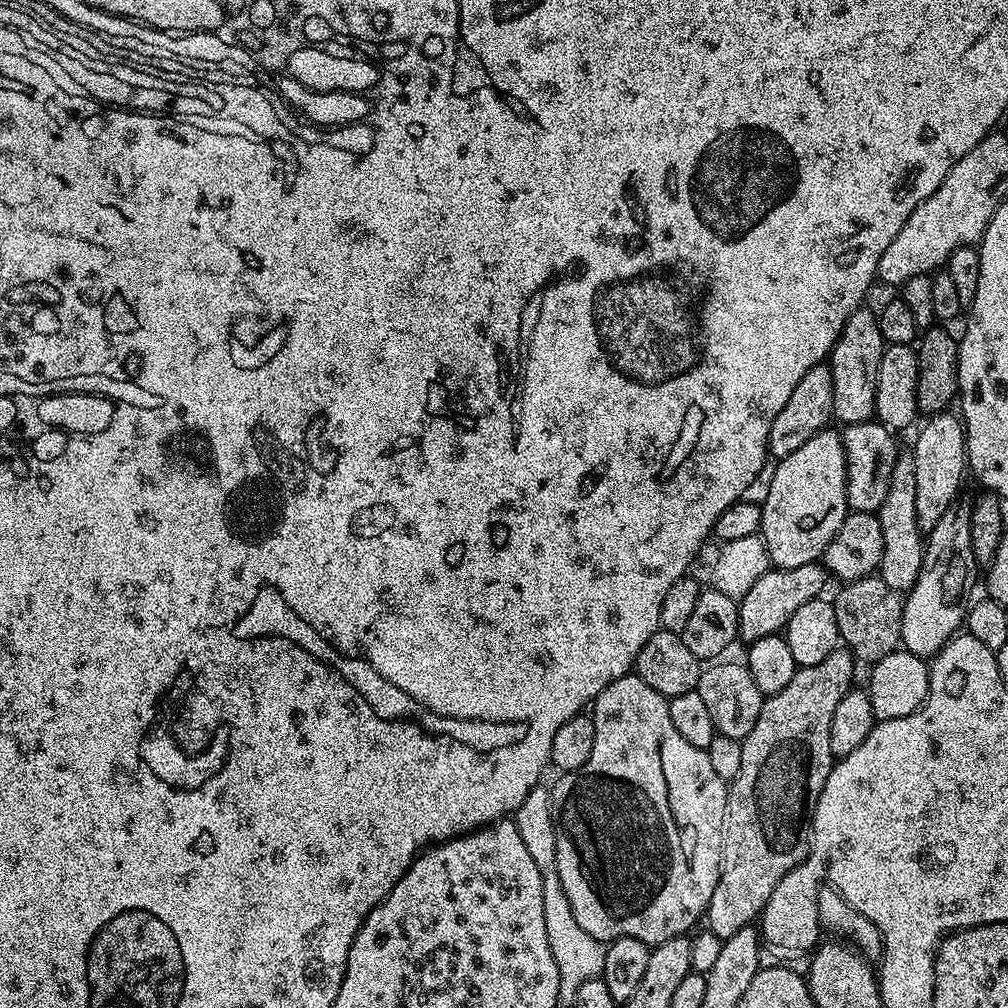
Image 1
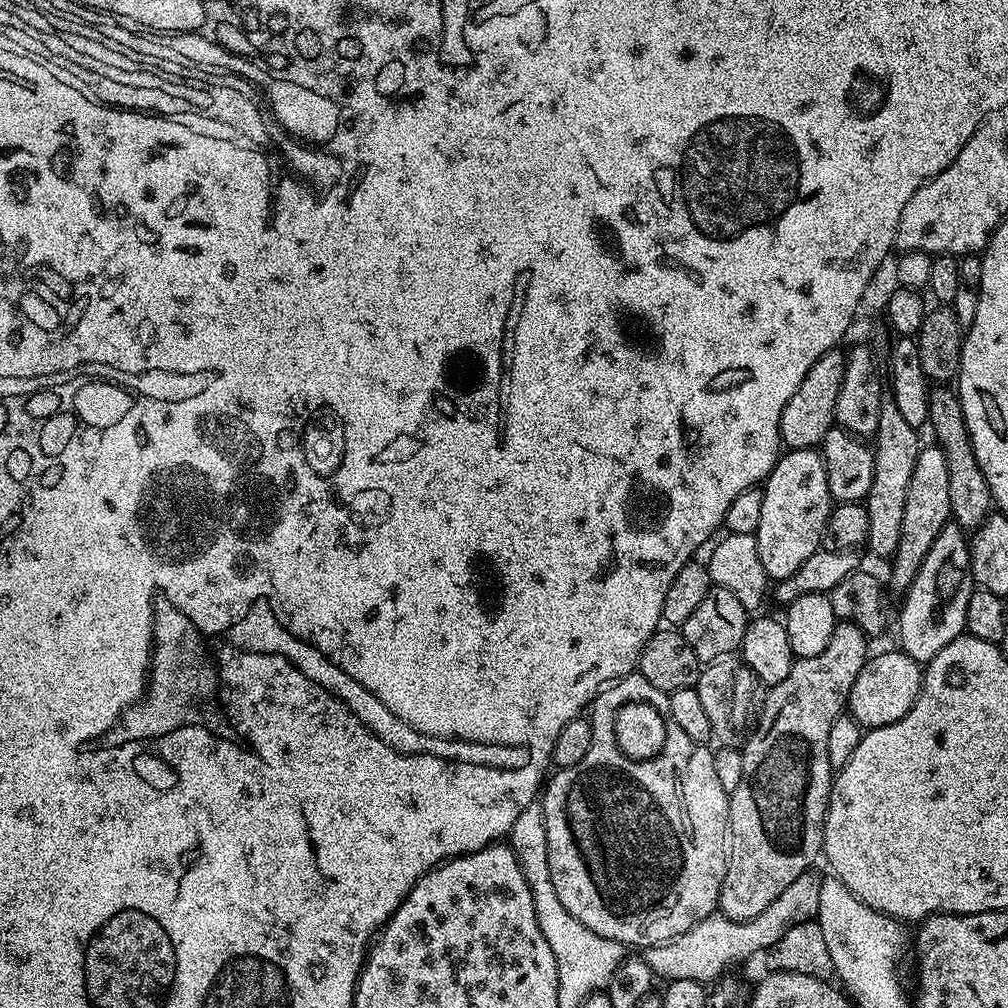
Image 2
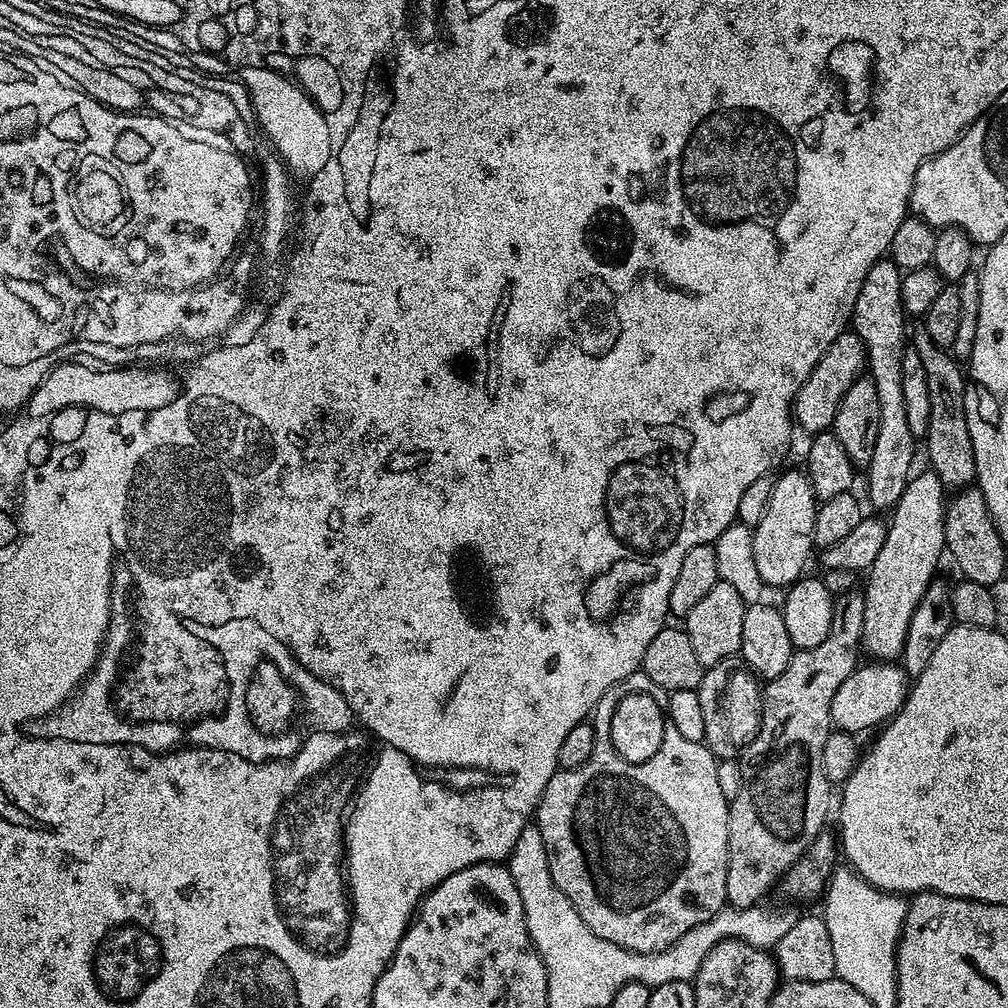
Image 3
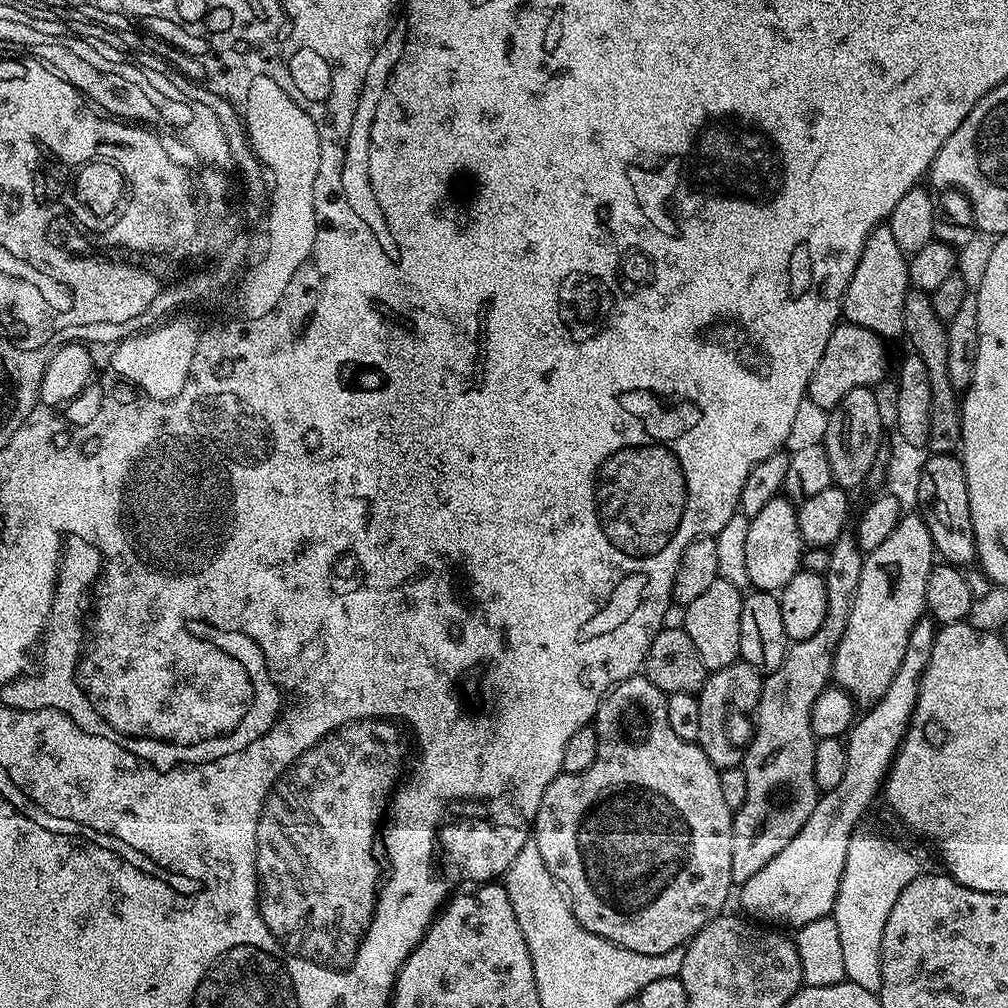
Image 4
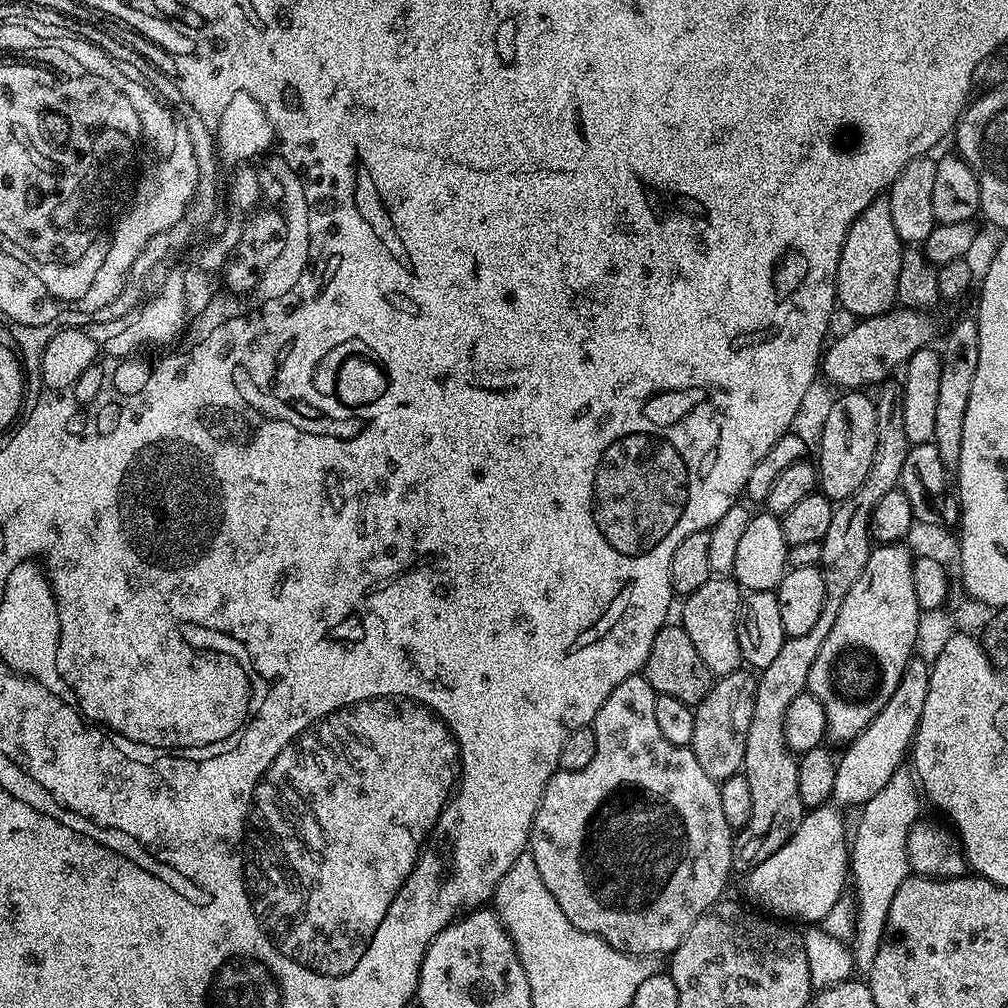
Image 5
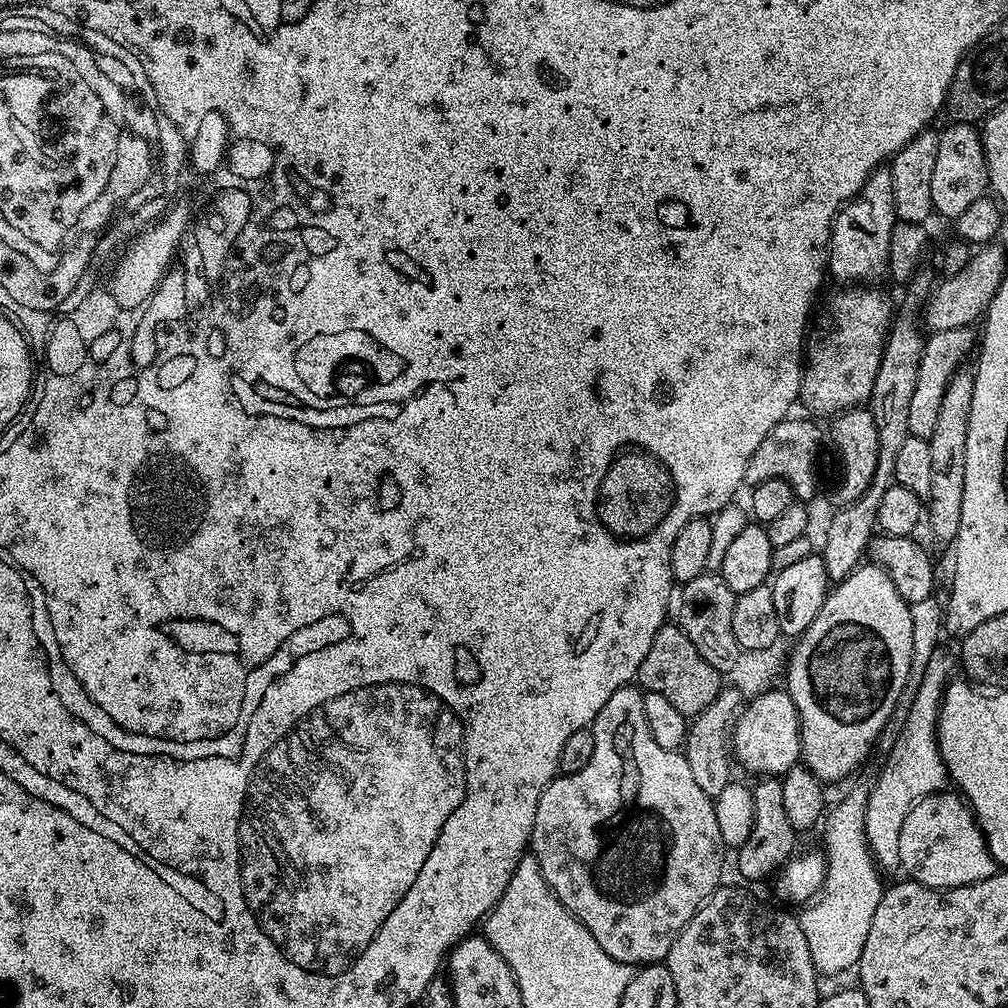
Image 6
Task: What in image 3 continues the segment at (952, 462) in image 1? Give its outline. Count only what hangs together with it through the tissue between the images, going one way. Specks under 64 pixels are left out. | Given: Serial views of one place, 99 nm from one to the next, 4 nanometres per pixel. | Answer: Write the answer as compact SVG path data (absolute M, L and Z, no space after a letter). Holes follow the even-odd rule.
M931 470L917 471L909 479L906 490L902 490L902 498L898 498L895 508L891 509L888 520L886 542L874 558L874 566L866 573L868 585L862 588L864 593L864 613L862 614L862 648L868 651L873 661L892 662L903 653L906 642L906 630L910 626L910 618L927 590L933 583L936 567L940 564L940 555L945 555L944 546L944 513L946 511L946 489L935 472Z

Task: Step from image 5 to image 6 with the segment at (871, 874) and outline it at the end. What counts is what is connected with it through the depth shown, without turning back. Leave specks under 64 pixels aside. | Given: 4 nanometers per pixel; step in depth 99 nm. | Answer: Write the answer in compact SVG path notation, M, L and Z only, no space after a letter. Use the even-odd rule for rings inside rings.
M937 650L930 658L918 694L911 703L910 714L907 715L893 748L883 757L884 765L881 766L876 781L868 788L865 836L872 857L881 869L895 869L899 865L898 834L902 830L902 822L906 822L906 814L910 814L917 800L949 787L948 768L944 765L936 741L936 723L940 717L940 701L944 698L946 687L944 675L951 670L952 664L954 668L953 657L951 660L943 650Z

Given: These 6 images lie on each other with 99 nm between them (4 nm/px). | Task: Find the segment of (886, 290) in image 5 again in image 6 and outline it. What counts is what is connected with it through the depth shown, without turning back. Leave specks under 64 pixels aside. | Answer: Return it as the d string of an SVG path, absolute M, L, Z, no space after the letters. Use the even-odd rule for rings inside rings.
M891 167L875 168L868 175L857 196L853 196L839 212L832 223L832 233L828 243L827 271L836 280L848 280L849 285L872 282L875 276L884 276L890 254L890 234L896 225L894 210L894 182Z

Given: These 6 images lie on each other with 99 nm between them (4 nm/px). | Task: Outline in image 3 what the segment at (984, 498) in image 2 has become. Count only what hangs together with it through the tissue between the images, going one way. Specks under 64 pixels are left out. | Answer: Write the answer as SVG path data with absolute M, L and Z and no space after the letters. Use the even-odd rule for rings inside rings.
M922 326L916 328L913 336L911 333L910 344L918 358L922 358L922 367L926 370L926 387L930 389L930 426L926 437L927 467L935 472L936 477L944 483L945 489L959 490L969 487L976 479L976 463L974 442L970 442L970 426L966 422L965 369L951 351L940 348Z

